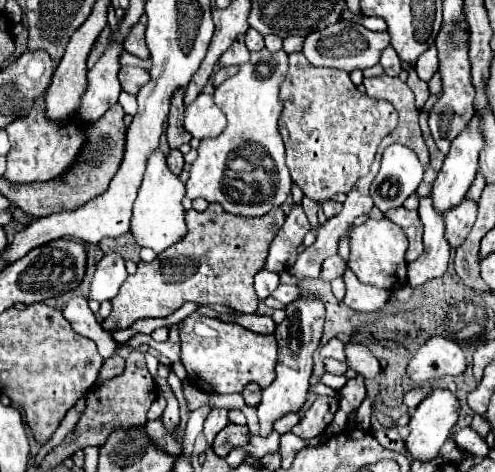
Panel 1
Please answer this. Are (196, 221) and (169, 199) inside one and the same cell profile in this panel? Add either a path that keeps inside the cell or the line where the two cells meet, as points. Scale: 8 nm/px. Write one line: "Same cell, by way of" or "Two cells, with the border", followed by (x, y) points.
Two cells, with the border (157, 254), (160, 254), (163, 250), (166, 250), (169, 246), (176, 244), (181, 238), (185, 237), (186, 224), (184, 215), (186, 211)

